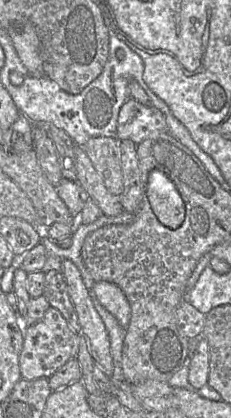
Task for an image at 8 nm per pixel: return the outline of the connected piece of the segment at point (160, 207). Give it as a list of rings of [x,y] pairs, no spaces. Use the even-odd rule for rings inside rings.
[[[154,169],[149,173],[146,193],[159,222],[170,229],[179,228],[185,219],[185,204],[164,172]]]

